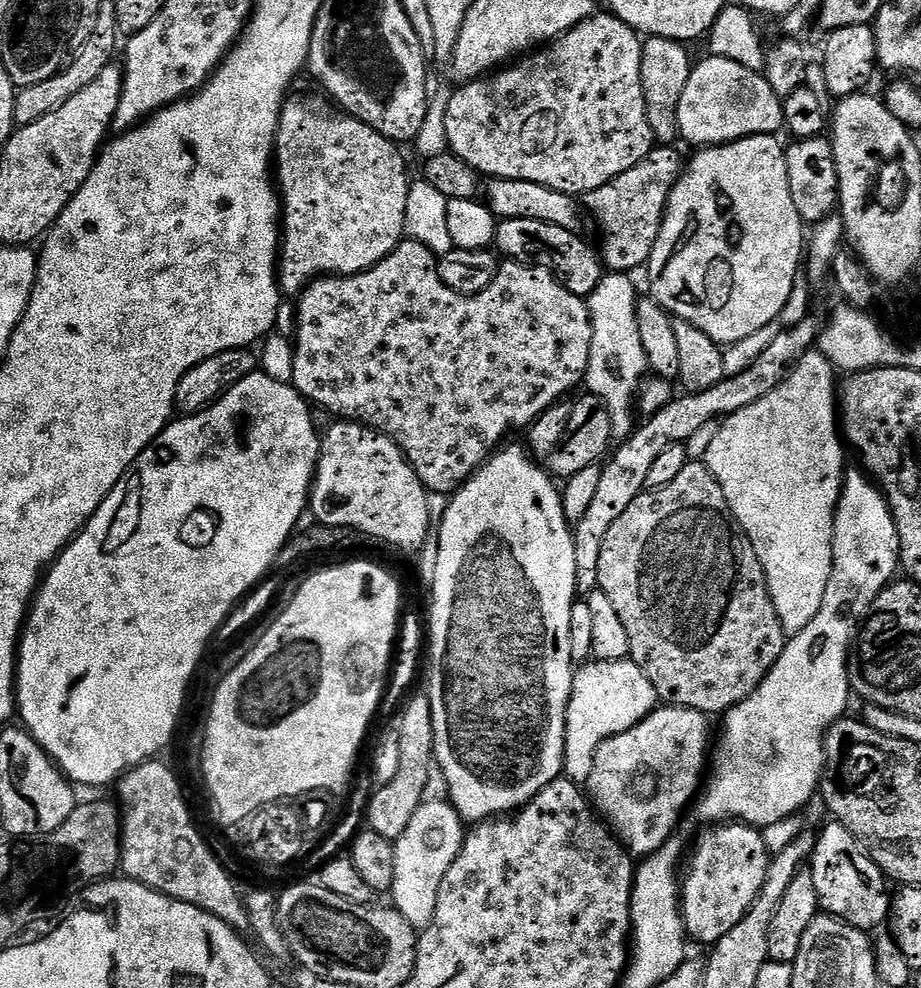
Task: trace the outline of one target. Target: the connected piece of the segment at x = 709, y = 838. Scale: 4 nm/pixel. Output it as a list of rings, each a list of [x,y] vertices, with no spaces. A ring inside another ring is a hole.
[[[720,822],[709,832],[704,832],[696,840],[696,849],[692,857],[687,857],[688,873],[682,876],[682,891],[680,894],[680,914],[684,918],[684,930],[689,937],[701,940],[705,946],[717,944],[726,934],[738,926],[755,902],[764,882],[770,853],[764,844],[761,829],[743,822]]]

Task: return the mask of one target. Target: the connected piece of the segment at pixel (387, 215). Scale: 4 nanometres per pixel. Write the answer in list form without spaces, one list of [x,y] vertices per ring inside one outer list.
[[[295,94],[289,95],[284,101],[284,109],[280,111],[280,124],[276,127],[274,139],[274,180],[278,185],[279,202],[282,205],[282,239],[278,244],[278,283],[285,297],[299,297],[302,289],[309,282],[329,274],[351,276],[355,272],[364,272],[373,268],[382,258],[390,253],[405,239],[404,214],[406,212],[407,192],[410,185],[408,168],[404,165],[404,156],[399,152],[393,141],[386,139],[378,130],[364,124],[354,116],[343,111],[327,112],[316,100],[303,100]]]

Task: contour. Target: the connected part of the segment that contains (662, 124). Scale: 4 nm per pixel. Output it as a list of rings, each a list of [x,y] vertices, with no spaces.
[[[649,36],[642,46],[642,94],[646,98],[646,122],[650,122],[652,139],[657,145],[672,146],[677,143],[678,104],[682,96],[686,82],[691,76],[694,65],[693,58],[688,57],[688,52],[679,40],[662,38],[661,36]]]

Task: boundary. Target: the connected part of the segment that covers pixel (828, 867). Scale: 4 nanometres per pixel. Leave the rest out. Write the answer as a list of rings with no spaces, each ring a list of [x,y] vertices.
[[[838,822],[831,823],[819,829],[810,857],[810,871],[814,878],[814,890],[820,899],[820,908],[829,916],[836,916],[862,932],[871,933],[872,928],[878,927],[883,920],[885,923],[890,914],[890,888],[888,892],[884,871],[872,861],[872,855],[854,838],[854,834],[850,834],[850,830],[846,830],[846,826]]]

